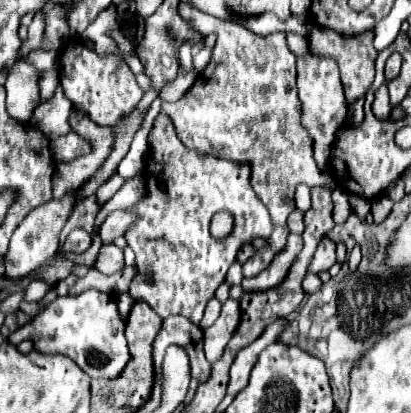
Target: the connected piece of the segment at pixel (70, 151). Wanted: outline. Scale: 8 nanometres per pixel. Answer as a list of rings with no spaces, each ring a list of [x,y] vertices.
[[[68,133],[52,141],[52,149],[56,151],[56,163],[66,163],[72,161],[84,153],[90,151],[90,145],[86,139],[82,139],[78,133]]]

